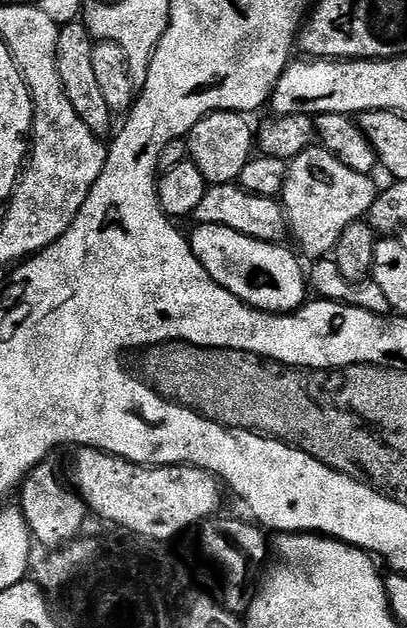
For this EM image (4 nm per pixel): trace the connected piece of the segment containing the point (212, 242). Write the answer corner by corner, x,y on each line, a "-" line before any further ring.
197,225
194,230
191,233
193,254
203,263
207,275
231,291
231,295
262,313
292,313
306,304
307,273
301,270
302,258
292,248
284,249
286,246
281,243
239,235
231,227

